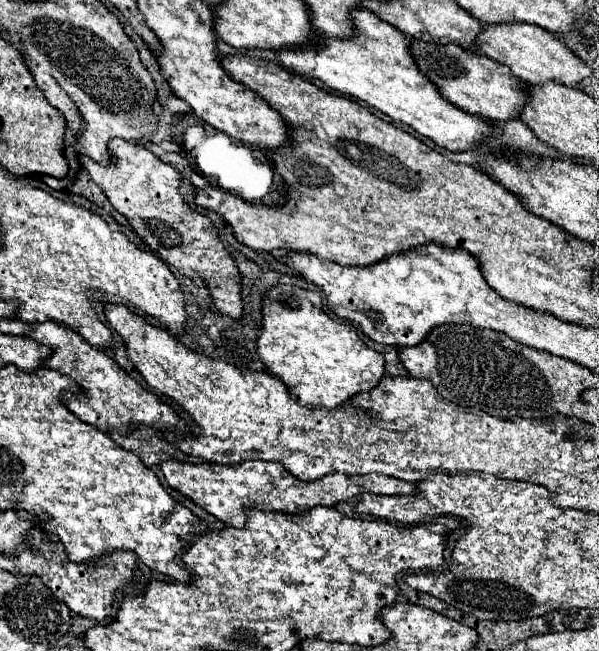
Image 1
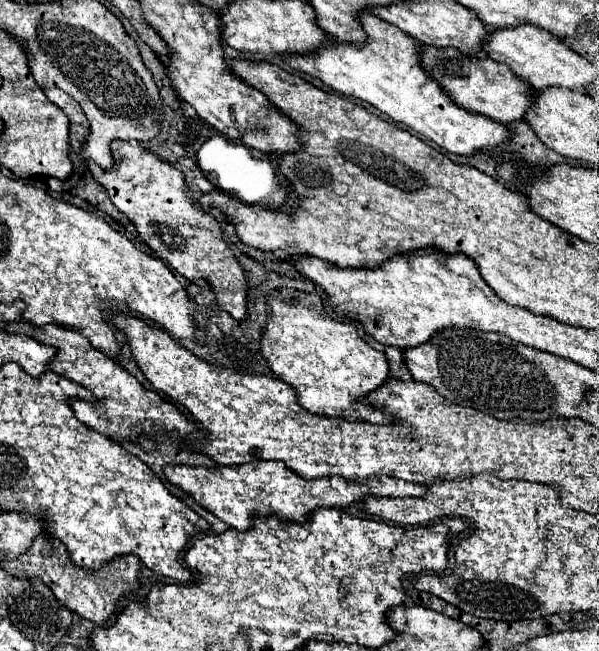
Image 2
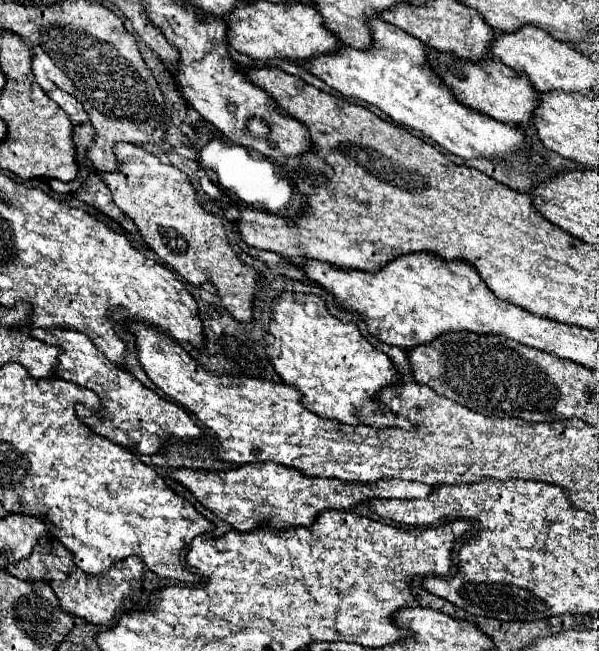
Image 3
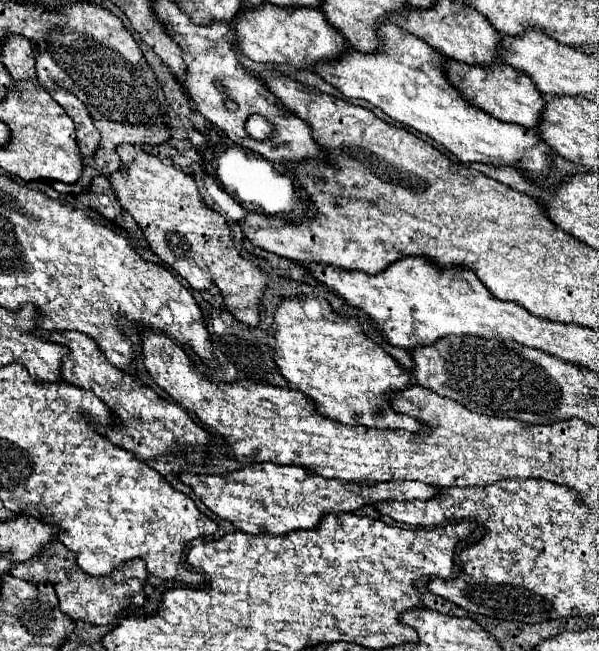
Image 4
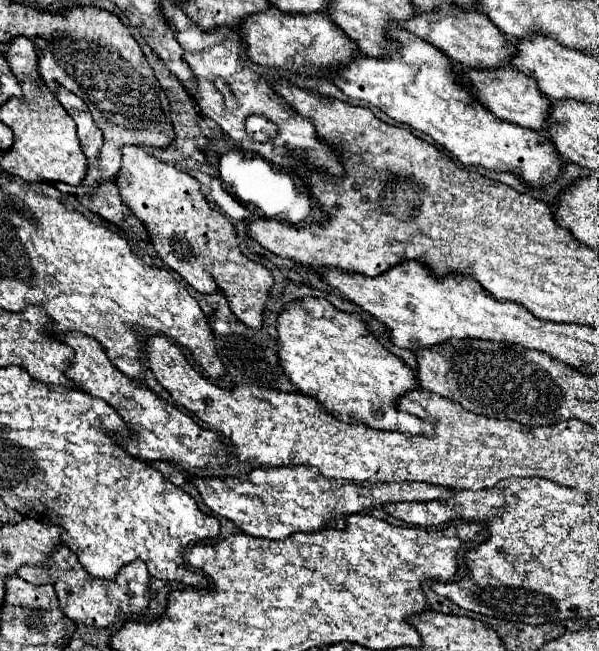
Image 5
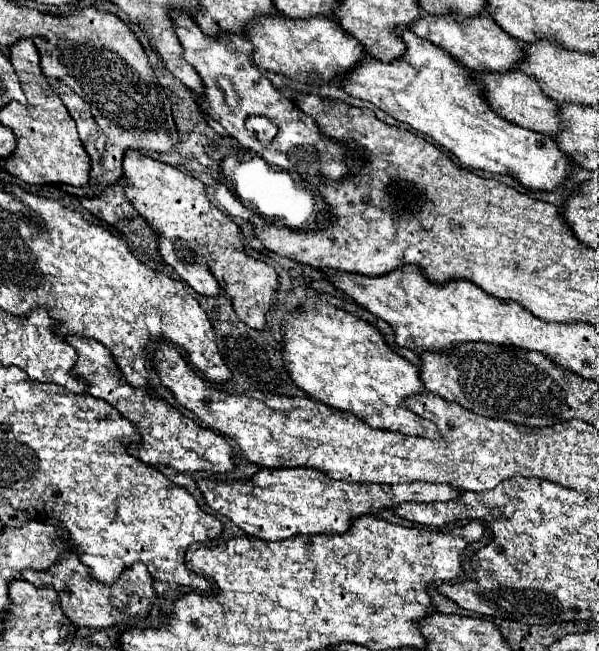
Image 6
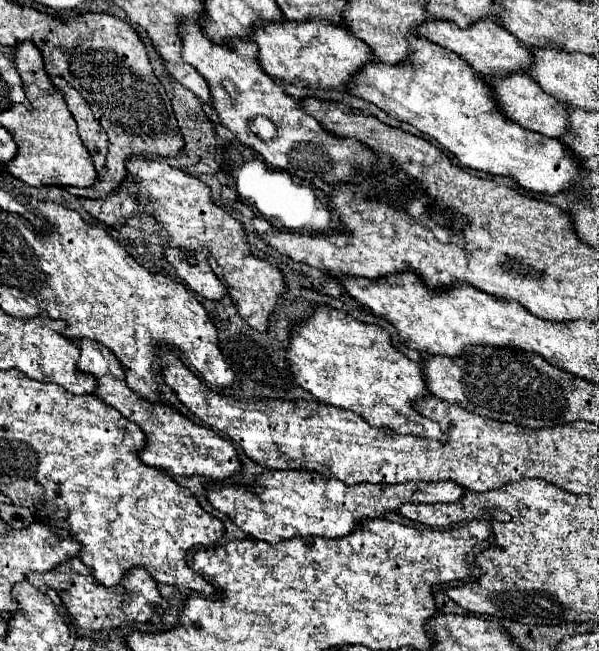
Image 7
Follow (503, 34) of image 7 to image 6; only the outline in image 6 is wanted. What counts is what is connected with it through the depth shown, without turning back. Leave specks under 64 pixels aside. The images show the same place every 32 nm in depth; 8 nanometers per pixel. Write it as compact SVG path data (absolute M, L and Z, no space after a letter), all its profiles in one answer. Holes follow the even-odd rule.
M426 14L426 16L420 16L418 20L414 20L408 28L416 36L440 46L446 52L450 52L450 56L454 56L454 60L462 62L466 68L470 68L474 72L512 70L512 68L516 68L516 64L522 58L520 44L514 38L510 38L504 30L500 30L500 26L488 14L472 16L464 22L452 20L452 16L428 16Z

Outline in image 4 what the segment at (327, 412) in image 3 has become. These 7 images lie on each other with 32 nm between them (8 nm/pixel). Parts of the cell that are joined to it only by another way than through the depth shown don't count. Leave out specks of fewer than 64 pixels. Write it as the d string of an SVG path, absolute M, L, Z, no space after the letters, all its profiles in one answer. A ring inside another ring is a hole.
M304 294L284 298L276 306L272 332L276 340L272 356L280 374L312 402L318 414L342 424L362 424L380 430L402 428L418 432L424 428L418 420L394 412L386 398L386 392L410 384L410 372L406 372L378 344L366 338L358 320L344 320L334 314L324 298Z

